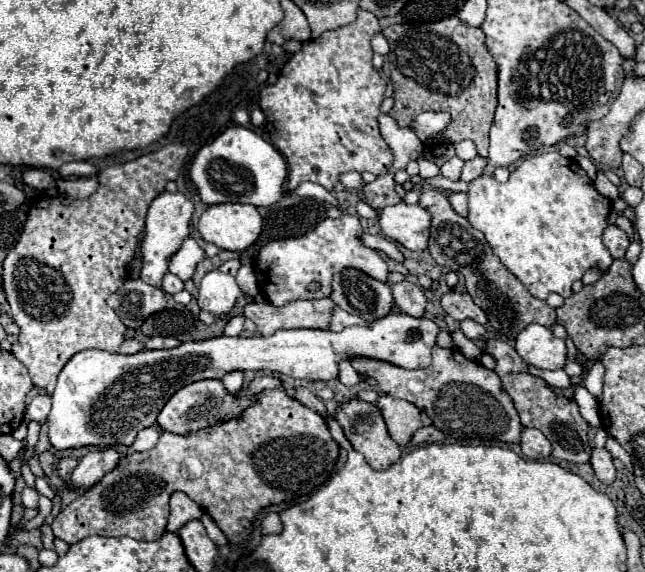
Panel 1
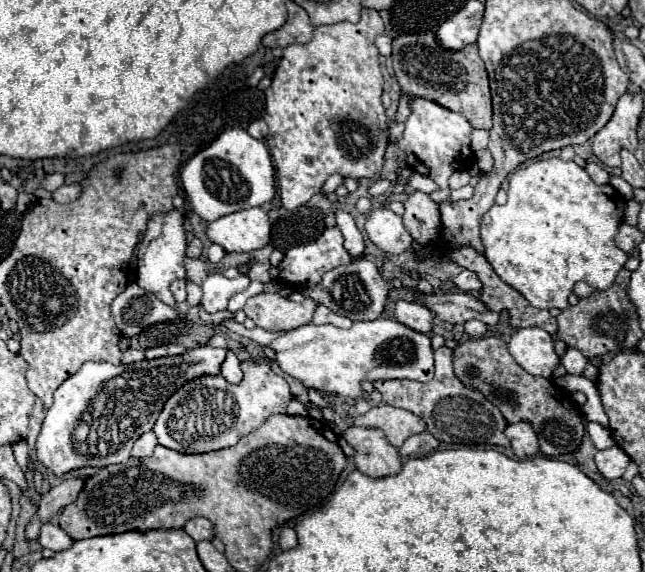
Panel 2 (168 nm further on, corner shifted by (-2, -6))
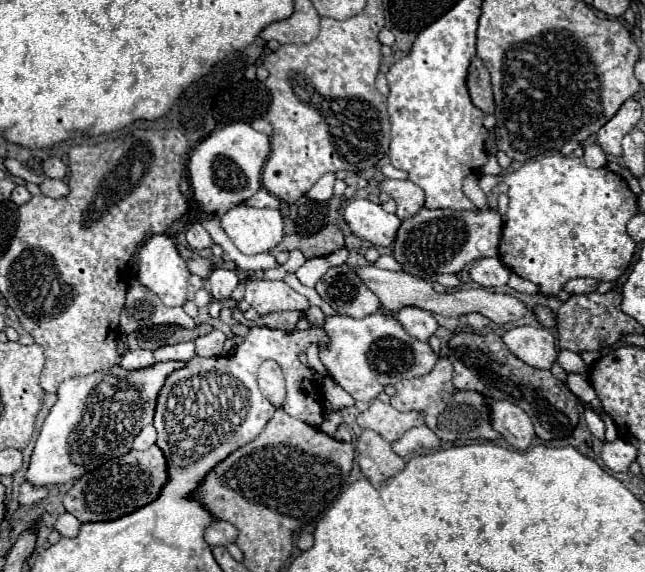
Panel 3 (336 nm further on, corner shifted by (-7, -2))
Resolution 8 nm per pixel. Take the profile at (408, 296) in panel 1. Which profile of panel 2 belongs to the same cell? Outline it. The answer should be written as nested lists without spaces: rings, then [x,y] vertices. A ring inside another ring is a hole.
[[[396,302],[396,310],[394,310],[394,316],[400,324],[416,330],[416,332],[422,332],[422,334],[430,334],[432,330],[432,312],[424,306],[424,304],[418,304],[418,302]]]

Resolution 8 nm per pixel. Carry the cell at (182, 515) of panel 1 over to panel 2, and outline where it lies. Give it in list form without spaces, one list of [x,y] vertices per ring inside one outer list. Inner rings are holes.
[[[192,518],[192,520],[188,520],[186,526],[184,526],[184,530],[196,542],[200,542],[200,540],[212,540],[214,538],[214,524],[210,520],[206,520],[206,518]]]

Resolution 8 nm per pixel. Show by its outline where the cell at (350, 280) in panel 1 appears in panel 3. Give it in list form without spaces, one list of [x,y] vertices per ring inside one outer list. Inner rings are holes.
[[[333,266],[325,272],[325,276],[317,282],[315,290],[319,296],[337,312],[365,318],[379,310],[379,298],[361,282],[357,272],[347,266]]]

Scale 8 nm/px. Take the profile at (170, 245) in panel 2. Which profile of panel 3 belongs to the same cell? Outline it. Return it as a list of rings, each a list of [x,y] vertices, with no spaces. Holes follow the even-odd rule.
[[[155,234],[151,236],[145,246],[139,250],[139,272],[137,278],[143,286],[147,286],[151,292],[155,292],[165,306],[183,306],[187,296],[187,280],[191,272],[177,252],[177,244],[173,236],[167,234]]]

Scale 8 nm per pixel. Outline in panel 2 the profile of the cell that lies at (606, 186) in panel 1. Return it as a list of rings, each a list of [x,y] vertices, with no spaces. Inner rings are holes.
[[[588,162],[586,164],[586,172],[590,174],[590,178],[596,182],[596,184],[608,184],[610,182],[610,174],[596,162]]]

